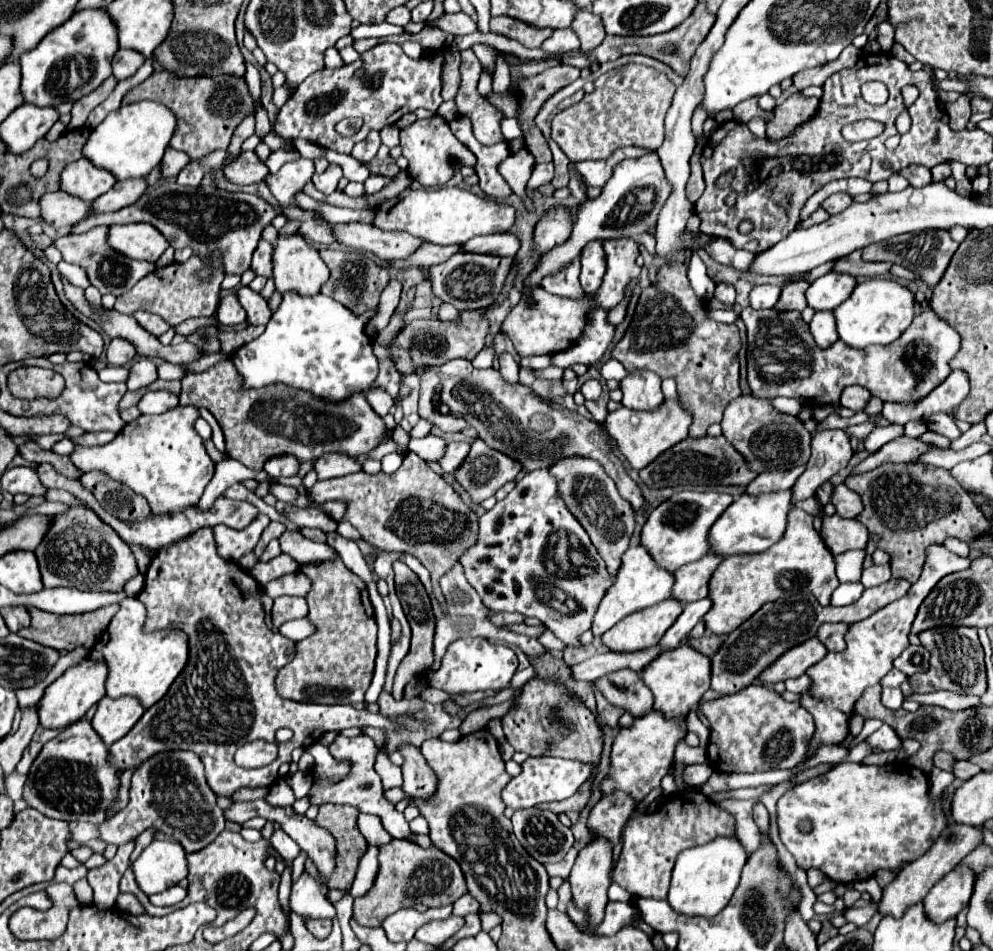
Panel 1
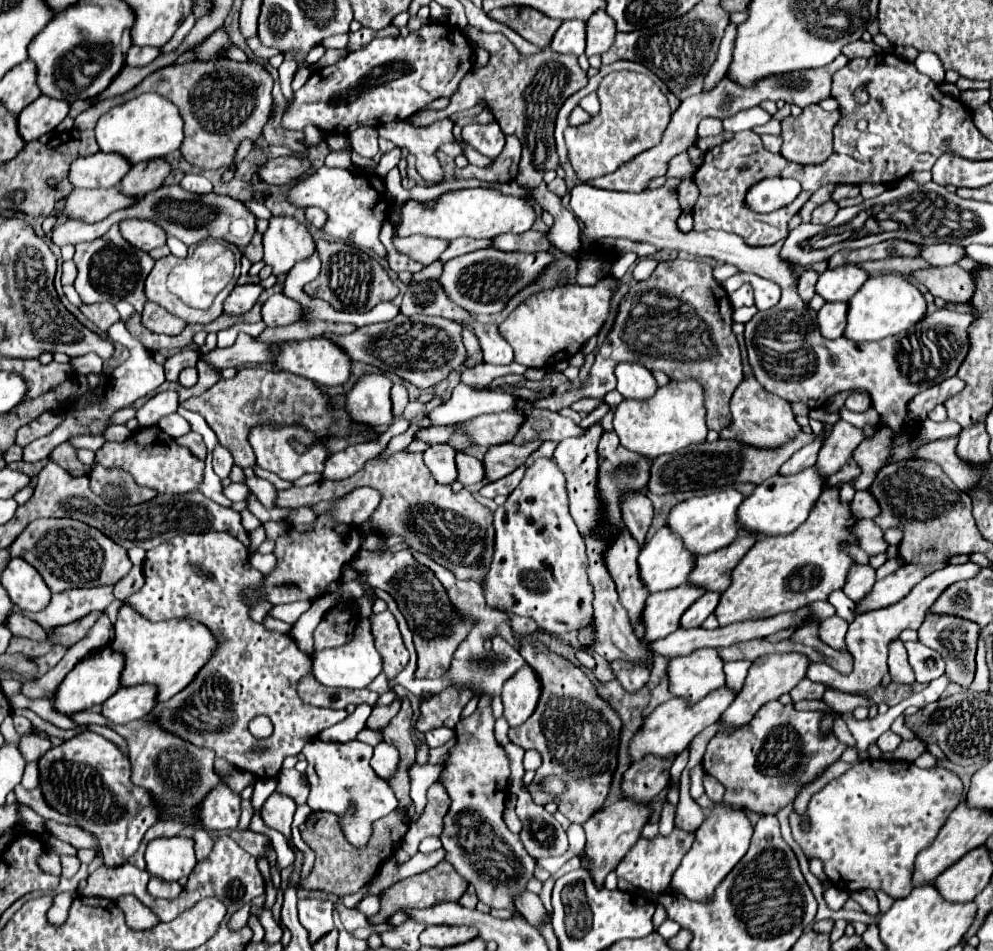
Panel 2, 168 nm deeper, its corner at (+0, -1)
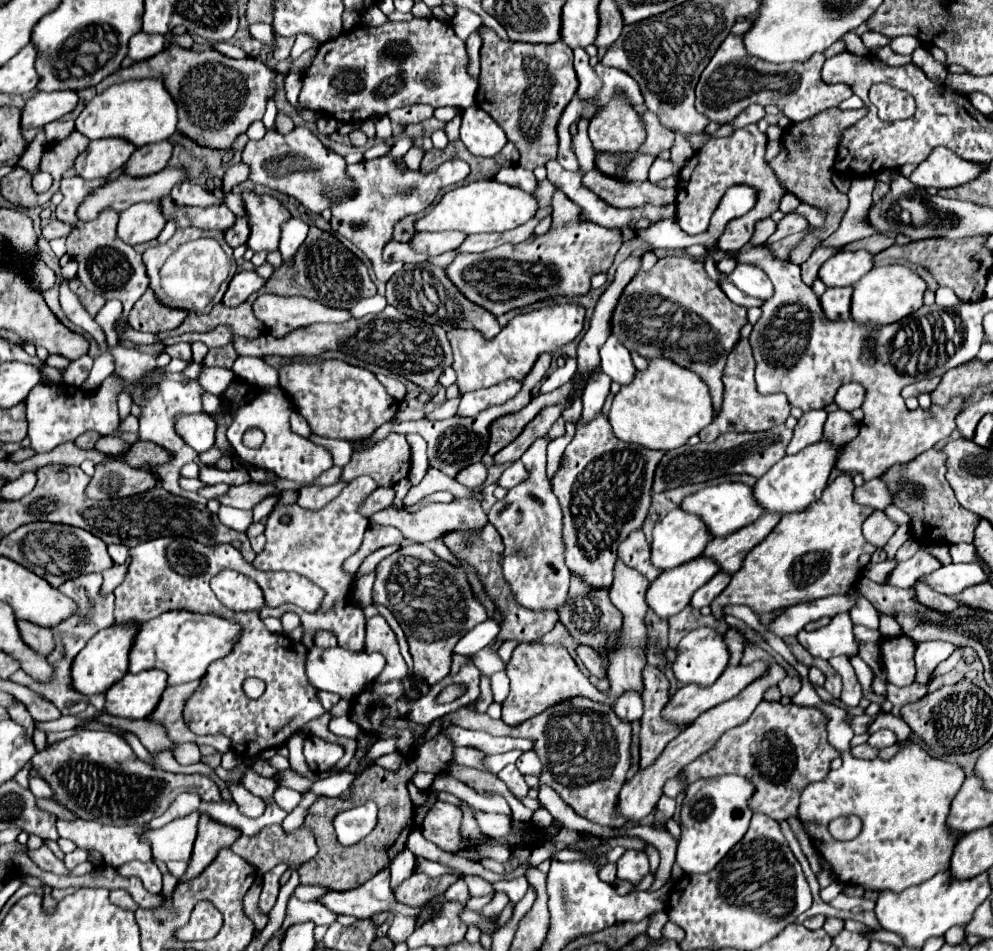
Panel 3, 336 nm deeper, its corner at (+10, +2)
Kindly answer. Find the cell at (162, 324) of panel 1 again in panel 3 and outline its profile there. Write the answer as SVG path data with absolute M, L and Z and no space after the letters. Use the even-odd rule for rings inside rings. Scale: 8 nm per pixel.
M148 288L144 296L132 306L132 312L128 314L128 322L138 332L166 332L174 330L182 324L186 318L186 310L180 308L168 308L160 304L154 296L154 292Z

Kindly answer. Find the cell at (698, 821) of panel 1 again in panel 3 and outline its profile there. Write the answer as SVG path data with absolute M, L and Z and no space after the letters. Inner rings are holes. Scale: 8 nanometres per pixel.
M626 850L618 860L618 878L638 884L648 874L648 856L638 850Z

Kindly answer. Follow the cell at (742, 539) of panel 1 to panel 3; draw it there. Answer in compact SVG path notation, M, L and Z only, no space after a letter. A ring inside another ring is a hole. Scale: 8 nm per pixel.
M820 440L820 442L810 444L808 448L800 450L794 456L784 456L778 464L772 466L772 470L768 470L762 478L758 478L758 482L754 486L756 500L760 500L760 506L766 512L792 514L792 512L804 510L808 504L816 502L822 496L822 492L828 484L828 476L830 476L832 468L836 466L836 460L838 460L838 454L842 452L842 448L844 446L840 446L840 444Z

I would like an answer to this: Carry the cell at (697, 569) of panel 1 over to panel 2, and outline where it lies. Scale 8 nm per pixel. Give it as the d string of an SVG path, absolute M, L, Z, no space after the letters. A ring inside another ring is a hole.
M742 533L728 547L714 551L710 555L700 555L696 559L694 569L688 575L688 583L694 587L702 587L706 591L726 591L730 585L730 573L738 565L738 561L748 553L748 549L756 543L754 535Z

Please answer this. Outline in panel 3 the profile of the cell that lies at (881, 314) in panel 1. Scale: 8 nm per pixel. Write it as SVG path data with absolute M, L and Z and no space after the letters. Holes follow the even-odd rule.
M902 264L878 266L878 268L870 270L860 282L856 282L854 296L852 296L852 318L860 324L864 324L864 322L874 322L874 324L898 322L922 306L924 292L926 292L926 282L908 266L902 266Z

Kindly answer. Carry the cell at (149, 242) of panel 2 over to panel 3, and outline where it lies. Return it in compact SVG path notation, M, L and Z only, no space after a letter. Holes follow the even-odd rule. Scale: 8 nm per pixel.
M140 202L120 212L118 238L122 238L130 246L150 242L162 232L164 224L166 218L160 212L158 202Z

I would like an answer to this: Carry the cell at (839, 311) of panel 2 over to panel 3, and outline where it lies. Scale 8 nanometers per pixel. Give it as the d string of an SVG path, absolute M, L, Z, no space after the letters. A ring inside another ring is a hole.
M852 286L828 288L820 296L824 314L830 320L848 320L850 318L850 300L852 300Z

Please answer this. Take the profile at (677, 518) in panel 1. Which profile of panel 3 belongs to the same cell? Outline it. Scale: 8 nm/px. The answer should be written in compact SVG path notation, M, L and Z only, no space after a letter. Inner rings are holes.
M724 482L718 486L708 486L692 496L686 496L680 508L700 516L706 522L712 536L726 536L730 532L736 532L738 528L752 524L756 518L764 514L764 510L760 510L760 504L756 504L756 498L752 496L752 486L742 482Z

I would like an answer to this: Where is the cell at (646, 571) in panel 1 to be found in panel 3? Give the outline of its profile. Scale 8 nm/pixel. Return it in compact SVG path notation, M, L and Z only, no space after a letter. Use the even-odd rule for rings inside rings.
M674 508L654 526L652 564L662 570L680 566L700 556L708 540L712 538L700 516L690 516L690 512L684 512L682 508Z

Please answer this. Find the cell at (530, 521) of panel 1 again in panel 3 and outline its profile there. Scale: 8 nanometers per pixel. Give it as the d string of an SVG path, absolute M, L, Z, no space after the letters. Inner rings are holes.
M538 438L522 454L522 462L530 478L520 486L508 490L508 496L492 506L488 512L490 524L504 540L504 576L512 586L516 600L530 610L556 610L564 604L570 586L570 570L564 564L562 542L562 510L552 494L550 480L546 478L546 446L548 438Z

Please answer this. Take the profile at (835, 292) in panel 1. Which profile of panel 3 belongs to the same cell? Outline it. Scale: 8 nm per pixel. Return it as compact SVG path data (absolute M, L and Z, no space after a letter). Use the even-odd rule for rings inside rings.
M858 250L858 252L838 252L820 268L820 278L826 286L852 286L864 274L868 274L874 266L874 254Z

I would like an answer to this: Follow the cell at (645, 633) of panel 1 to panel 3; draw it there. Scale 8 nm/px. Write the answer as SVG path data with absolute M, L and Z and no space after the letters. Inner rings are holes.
M696 556L696 560L688 560L688 564L680 564L680 568L662 572L650 584L646 602L658 616L674 616L690 604L692 594L714 574L716 564L712 564L712 560L704 560L704 556Z

